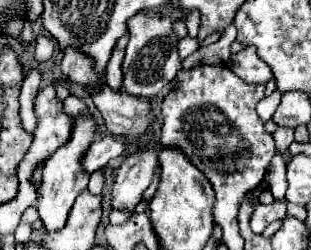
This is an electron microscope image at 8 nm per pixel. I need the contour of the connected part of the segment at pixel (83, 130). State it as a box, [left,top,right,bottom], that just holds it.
[36,116,96,232]

